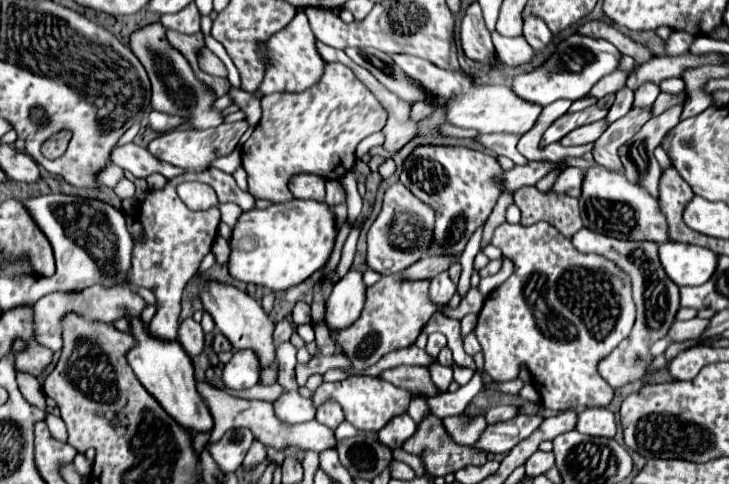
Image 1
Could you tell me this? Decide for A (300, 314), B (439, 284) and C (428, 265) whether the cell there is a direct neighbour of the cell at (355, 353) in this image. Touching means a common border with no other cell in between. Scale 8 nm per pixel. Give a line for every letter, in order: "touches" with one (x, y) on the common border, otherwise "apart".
A: apart
B: touches (427, 296)
C: touches (414, 278)

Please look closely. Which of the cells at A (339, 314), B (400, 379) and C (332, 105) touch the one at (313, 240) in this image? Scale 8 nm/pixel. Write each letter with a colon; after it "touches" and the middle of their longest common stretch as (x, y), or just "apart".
A: apart
B: apart
C: touches (284, 202)

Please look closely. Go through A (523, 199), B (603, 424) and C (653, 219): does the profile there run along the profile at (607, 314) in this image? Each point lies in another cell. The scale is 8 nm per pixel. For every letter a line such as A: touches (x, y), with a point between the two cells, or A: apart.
A: touches (549, 224)
B: touches (593, 406)
C: apart

